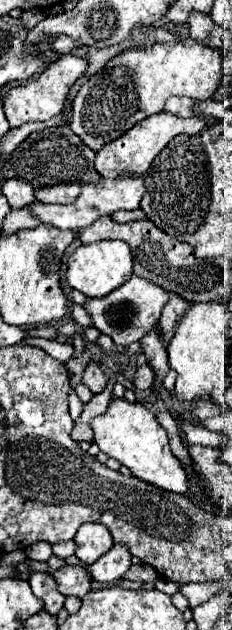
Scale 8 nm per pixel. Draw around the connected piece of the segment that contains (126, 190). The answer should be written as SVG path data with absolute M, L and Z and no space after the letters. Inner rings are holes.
M117 176L113 180L103 180L101 178L101 182L97 182L97 184L85 184L81 188L79 198L69 206L51 206L51 204L41 204L41 202L35 200L35 202L27 204L25 208L29 208L33 212L33 216L37 216L37 220L41 220L43 224L49 224L49 226L55 226L55 228L61 228L61 230L77 232L77 230L93 224L103 214L113 214L117 210L135 210L135 208L139 208L143 192L145 192L143 178L139 178L139 176Z

